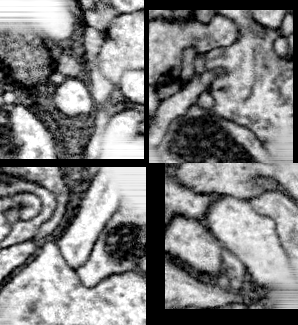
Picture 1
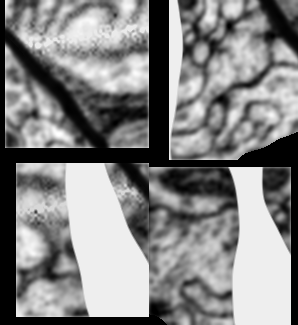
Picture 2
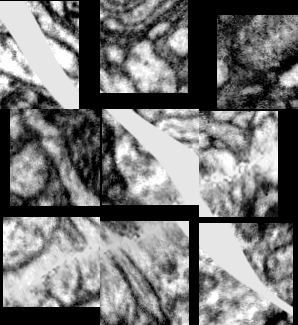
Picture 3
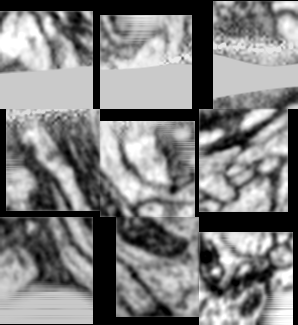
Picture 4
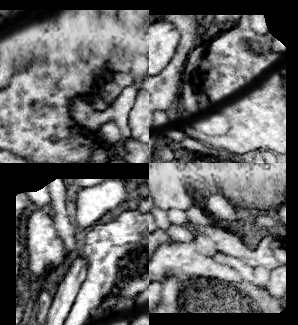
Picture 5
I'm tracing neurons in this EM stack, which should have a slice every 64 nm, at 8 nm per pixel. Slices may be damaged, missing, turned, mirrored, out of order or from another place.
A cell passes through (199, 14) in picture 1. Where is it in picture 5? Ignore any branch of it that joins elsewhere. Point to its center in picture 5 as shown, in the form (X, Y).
(137, 155)

